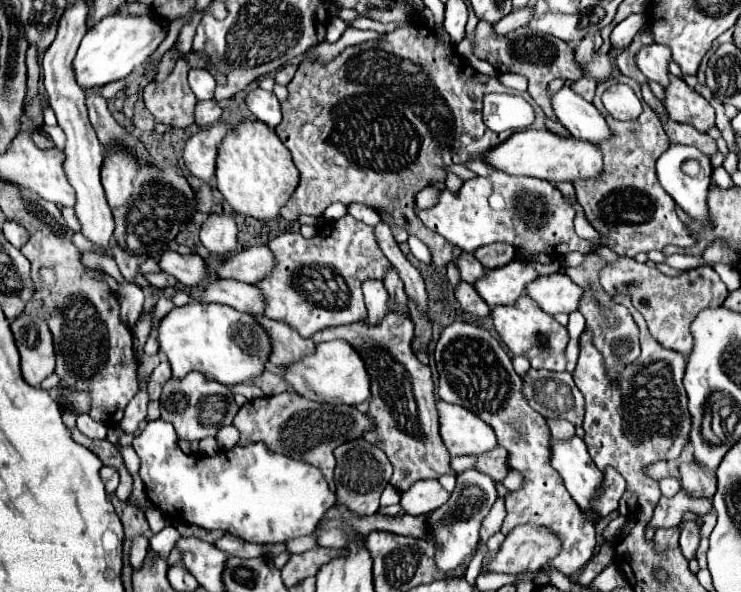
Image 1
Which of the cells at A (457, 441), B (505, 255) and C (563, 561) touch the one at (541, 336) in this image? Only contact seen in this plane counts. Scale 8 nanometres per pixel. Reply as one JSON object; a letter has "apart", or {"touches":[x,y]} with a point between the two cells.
{"A":"apart","B":"apart","C":{"touches":[503,345]}}

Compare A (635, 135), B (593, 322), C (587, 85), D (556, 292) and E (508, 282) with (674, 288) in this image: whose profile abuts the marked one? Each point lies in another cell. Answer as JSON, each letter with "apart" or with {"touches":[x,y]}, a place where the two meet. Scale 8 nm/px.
{"A":{"touches":[627,256]},"B":{"touches":[600,284]},"C":"apart","D":"apart","E":"apart"}

